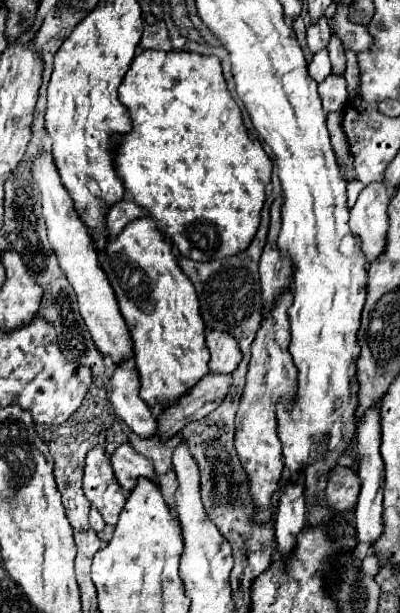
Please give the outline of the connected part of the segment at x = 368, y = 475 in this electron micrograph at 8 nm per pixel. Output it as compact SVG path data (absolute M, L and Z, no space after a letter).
M368 409L364 419L358 425L358 453L360 453L360 467L358 477L362 481L360 497L356 503L354 527L358 533L358 541L372 545L382 533L382 485L384 485L384 463L380 457L380 413L378 409Z

